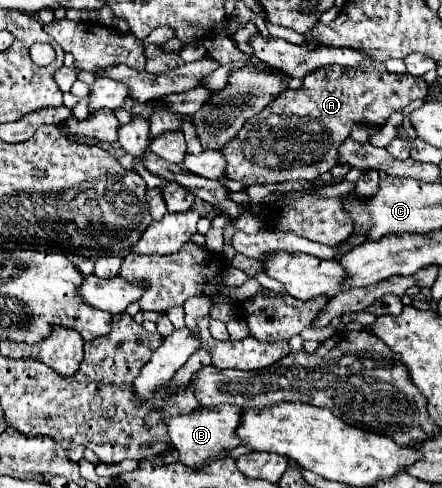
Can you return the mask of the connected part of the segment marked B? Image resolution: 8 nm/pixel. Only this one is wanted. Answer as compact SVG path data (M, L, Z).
M220 404L218 408L206 408L200 406L192 410L190 414L178 414L166 418L166 432L172 440L172 446L180 452L180 462L196 468L206 458L220 458L224 450L236 448L240 442L234 436L234 430L238 426L242 408L234 408L230 404Z

